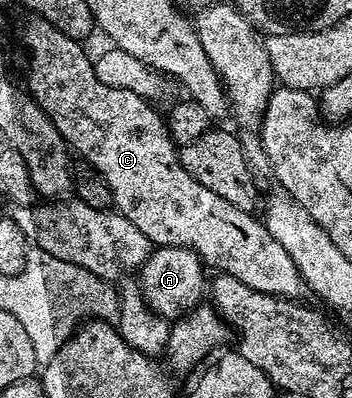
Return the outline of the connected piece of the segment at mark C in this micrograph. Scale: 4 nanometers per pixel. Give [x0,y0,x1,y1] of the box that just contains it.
[25,17,307,301]

